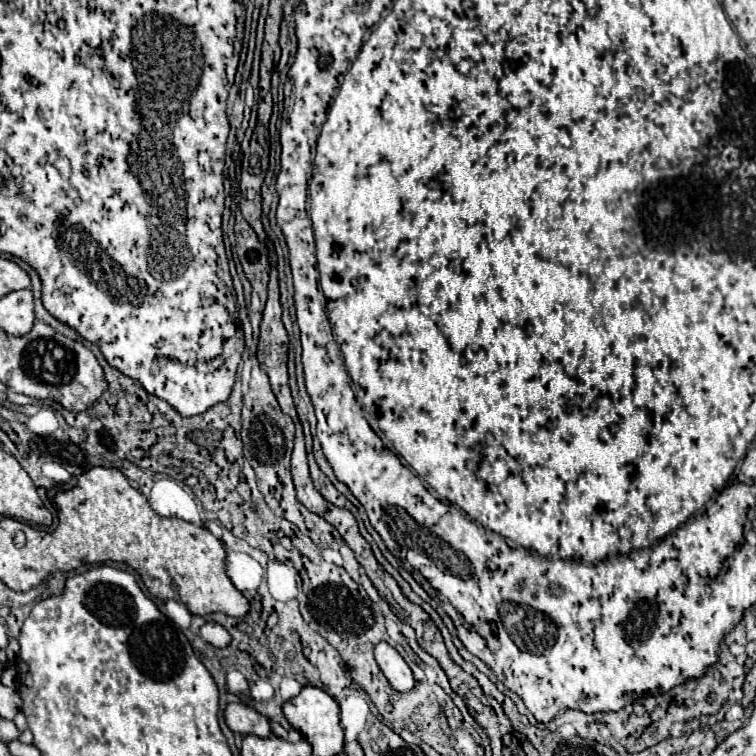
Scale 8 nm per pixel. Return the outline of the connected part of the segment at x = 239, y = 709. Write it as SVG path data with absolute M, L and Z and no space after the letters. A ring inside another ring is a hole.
M230 702L224 712L224 718L226 718L228 728L232 732L240 732L242 736L256 734L256 736L266 738L272 734L268 718L244 702Z

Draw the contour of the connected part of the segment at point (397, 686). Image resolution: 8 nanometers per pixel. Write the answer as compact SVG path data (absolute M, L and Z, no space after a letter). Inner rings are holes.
M378 642L376 644L374 658L376 658L380 670L384 672L384 676L388 678L388 682L394 690L408 692L414 686L412 670L408 668L404 658L388 642Z

